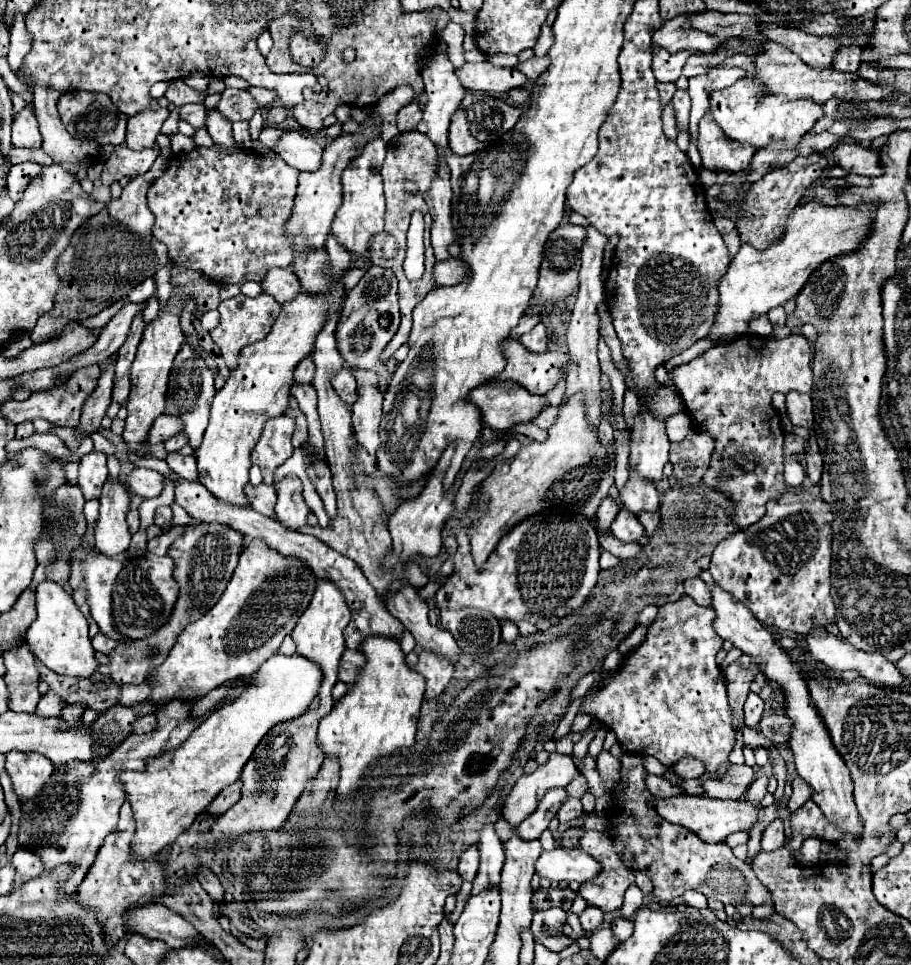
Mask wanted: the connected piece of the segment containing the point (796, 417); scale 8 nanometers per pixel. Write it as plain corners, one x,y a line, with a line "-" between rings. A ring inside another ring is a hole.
797,391
787,393
785,407
793,425
807,427
807,429
813,425
813,405
809,393
797,393

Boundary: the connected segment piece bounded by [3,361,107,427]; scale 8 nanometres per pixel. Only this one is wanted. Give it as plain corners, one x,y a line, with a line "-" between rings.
95,363
93,367
81,367
77,369
69,381
65,385
59,385
59,387
51,387
49,391
39,391
39,393
33,393
27,401
15,401
15,399
9,399
5,405
3,405
3,415
11,421
11,423
23,423
27,419
47,419
49,423
53,425
59,425
59,427
77,427
79,423
79,415
81,415
81,407
85,403
85,399
89,397
89,393
95,391
97,387
97,381
99,381
99,375
105,371
105,363

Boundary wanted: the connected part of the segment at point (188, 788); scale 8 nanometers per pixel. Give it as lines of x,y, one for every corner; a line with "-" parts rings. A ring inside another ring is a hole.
277,653
261,665
261,669
255,675
255,681
249,687
245,687
245,691
239,699
235,699
227,707
221,707
215,713
211,713
189,735
189,739
185,743
181,743
181,747
167,751
163,755
157,755
157,759
149,759
145,763
145,771
125,771
121,775
121,785
123,785
125,797
133,809
133,817
137,823
133,843
131,843
131,859
133,861
153,859
159,851
173,845
175,839
193,825
197,815
201,815
209,807
209,803
215,799
215,795
219,795
221,789
225,789
227,785
231,785
239,779
245,763
253,755
261,737
273,725
277,725
281,721
295,719
307,711
309,703
313,701
313,697
319,691
321,679
323,679
321,669
315,663
309,663
305,657
301,657
301,655
285,657
285,655

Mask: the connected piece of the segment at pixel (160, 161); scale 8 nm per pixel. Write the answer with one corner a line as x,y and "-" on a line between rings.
159,149
159,155
153,163
153,167
145,173
139,175
135,179
131,179
131,183
123,189
119,199
109,201
107,211
109,215
113,215
113,219
119,219
121,223
125,223
131,231
139,233
139,235
147,235
153,227
153,213
147,207
147,189
149,185
167,169
167,161
171,157
171,149

